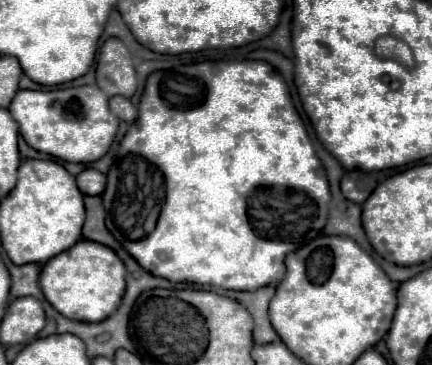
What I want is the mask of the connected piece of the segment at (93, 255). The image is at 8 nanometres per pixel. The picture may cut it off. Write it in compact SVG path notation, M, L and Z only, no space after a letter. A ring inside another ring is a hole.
M80 239L70 251L52 257L40 273L40 287L46 301L64 317L76 321L104 321L110 317L124 295L126 267L120 257L94 241Z

